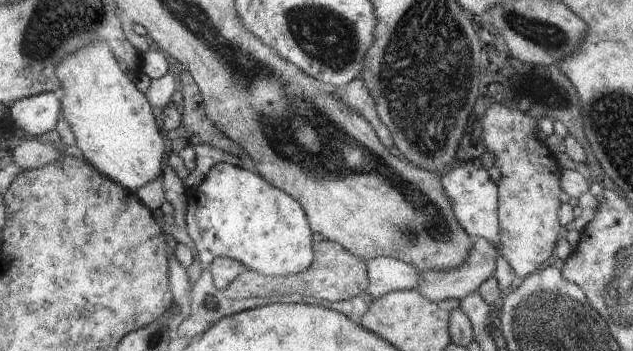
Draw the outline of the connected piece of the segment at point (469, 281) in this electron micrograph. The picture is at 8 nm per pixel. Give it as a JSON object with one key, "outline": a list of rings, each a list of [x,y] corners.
{"outline":[[[478,237],[472,257],[464,266],[446,272],[425,272],[418,290],[434,302],[452,299],[462,301],[495,275],[498,255],[499,248],[485,237]]]}

